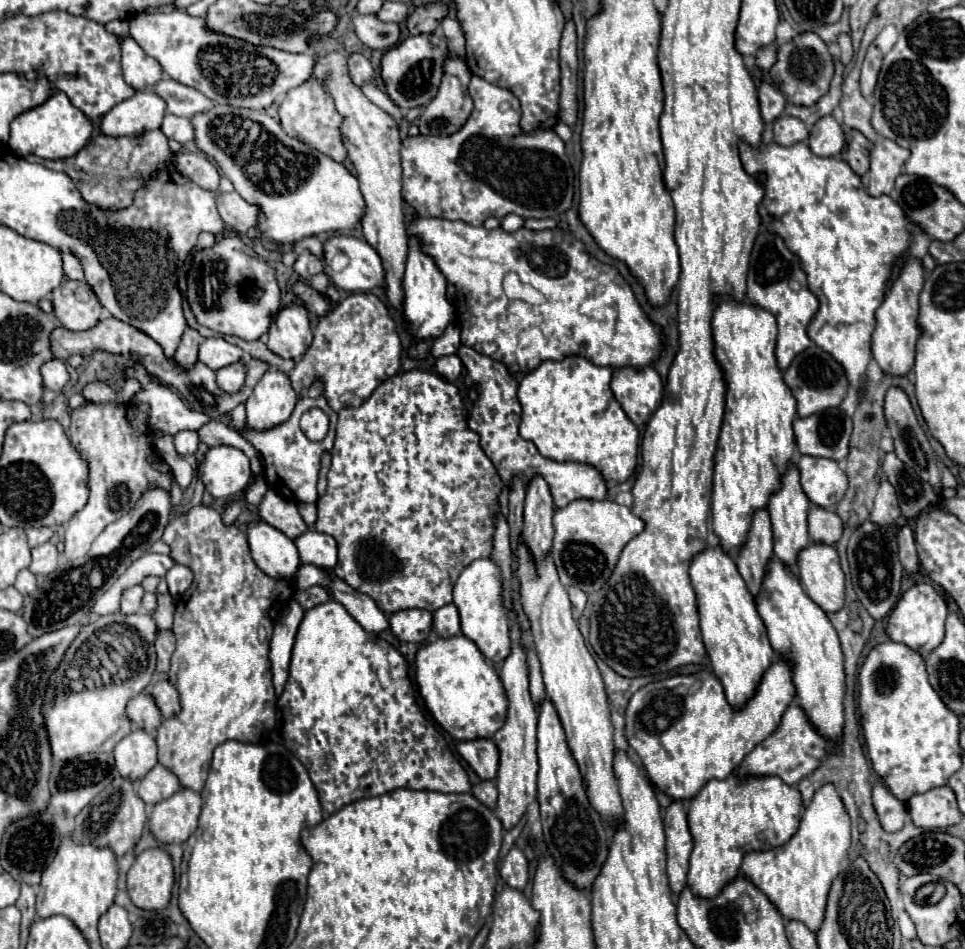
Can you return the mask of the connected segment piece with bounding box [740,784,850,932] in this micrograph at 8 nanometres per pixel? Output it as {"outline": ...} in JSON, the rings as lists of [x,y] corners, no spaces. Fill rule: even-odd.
{"outline":[[[832,784],[822,786],[810,806],[804,810],[798,832],[792,840],[776,850],[748,852],[742,862],[742,874],[776,906],[784,920],[798,920],[816,932],[824,922],[828,892],[832,880],[848,868],[850,820],[844,804]]]}

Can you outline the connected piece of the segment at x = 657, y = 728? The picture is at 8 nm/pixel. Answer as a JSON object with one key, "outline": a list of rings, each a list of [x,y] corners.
{"outline":[[[780,660],[766,670],[754,698],[748,700],[748,704],[744,704],[738,710],[730,708],[730,704],[724,696],[722,684],[712,672],[704,670],[700,674],[692,674],[692,676],[672,676],[672,678],[652,682],[652,684],[640,688],[632,696],[632,700],[628,702],[626,712],[624,712],[624,718],[626,718],[624,734],[626,734],[628,744],[640,756],[650,782],[660,792],[664,792],[666,796],[670,796],[674,800],[688,800],[688,798],[696,796],[708,780],[728,778],[740,766],[744,756],[778,728],[780,716],[784,714],[788,704],[794,700],[794,694],[796,694],[796,690],[792,684],[792,668],[786,660]]]}

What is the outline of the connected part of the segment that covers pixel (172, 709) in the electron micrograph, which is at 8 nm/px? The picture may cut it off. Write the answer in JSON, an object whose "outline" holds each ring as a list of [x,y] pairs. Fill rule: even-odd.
{"outline":[[[162,680],[156,686],[152,686],[150,692],[152,692],[152,696],[154,696],[154,700],[156,700],[164,718],[172,718],[180,712],[180,696],[168,680]]]}

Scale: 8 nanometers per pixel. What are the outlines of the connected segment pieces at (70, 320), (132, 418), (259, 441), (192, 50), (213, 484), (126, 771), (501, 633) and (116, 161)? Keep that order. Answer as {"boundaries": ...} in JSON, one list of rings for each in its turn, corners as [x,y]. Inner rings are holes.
{"boundaries":[[[[62,280],[52,292],[54,314],[68,330],[90,330],[100,322],[102,304],[86,282]]],[[[86,402],[70,412],[72,424],[68,438],[80,450],[90,466],[90,498],[88,504],[78,510],[66,524],[64,548],[66,558],[80,558],[90,550],[96,536],[114,520],[124,516],[140,496],[150,488],[172,488],[172,474],[164,474],[148,462],[150,454],[156,454],[152,430],[148,426],[148,404],[120,404],[120,402]]],[[[300,396],[296,402],[296,408],[292,412],[292,416],[268,430],[252,430],[248,426],[244,426],[242,436],[260,452],[262,460],[264,460],[264,480],[268,484],[268,488],[280,492],[284,498],[288,500],[300,500],[300,502],[316,502],[318,500],[318,492],[316,492],[316,482],[318,482],[318,470],[320,470],[320,456],[322,452],[330,451],[333,448],[336,426],[338,422],[338,414],[328,406],[328,402],[324,400],[324,396],[318,398],[308,398],[308,396]],[[310,408],[322,408],[329,417],[329,430],[324,440],[320,442],[312,442],[304,436],[304,432],[300,430],[298,422],[300,416],[310,410]]],[[[184,10],[168,14],[136,14],[130,18],[130,36],[140,48],[156,58],[162,70],[186,86],[200,90],[216,104],[262,110],[276,98],[308,80],[316,66],[316,54],[290,54],[268,46],[252,46],[248,42],[216,34],[204,26],[204,18],[188,16]]],[[[232,446],[210,448],[202,460],[202,480],[214,498],[240,494],[252,478],[248,456]]],[[[134,728],[114,748],[118,772],[132,782],[144,778],[152,770],[152,766],[158,762],[156,754],[156,740],[142,728]]],[[[480,558],[468,564],[454,584],[454,604],[460,612],[462,634],[470,638],[480,648],[480,652],[492,662],[504,660],[512,650],[510,618],[508,618],[508,610],[504,608],[502,592],[504,592],[502,572],[492,558]]],[[[160,130],[146,132],[136,138],[128,136],[96,136],[90,140],[88,146],[84,146],[76,156],[64,158],[64,160],[42,160],[36,158],[40,164],[52,168],[52,170],[62,170],[66,172],[76,184],[78,190],[82,192],[84,200],[90,204],[98,204],[100,208],[106,210],[118,210],[126,208],[134,200],[134,192],[146,182],[158,166],[168,166],[172,162],[172,150],[168,146],[168,138]]]]}

